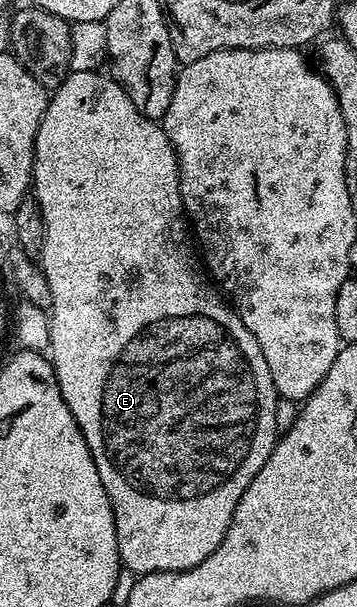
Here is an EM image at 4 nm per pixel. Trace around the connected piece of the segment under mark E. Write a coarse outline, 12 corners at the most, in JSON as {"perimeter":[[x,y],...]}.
{"perimeter":[[50,93],[49,359],[120,565],[221,546],[277,393],[162,123]]}

